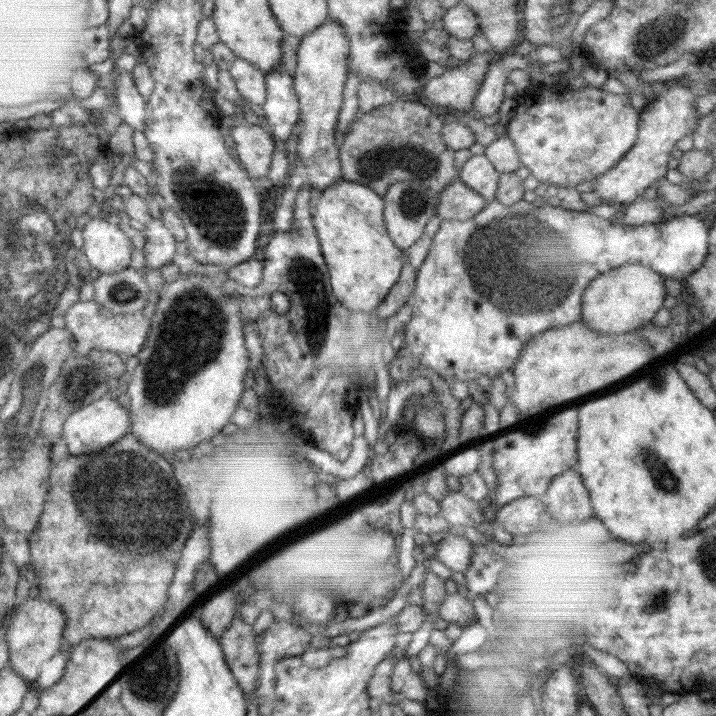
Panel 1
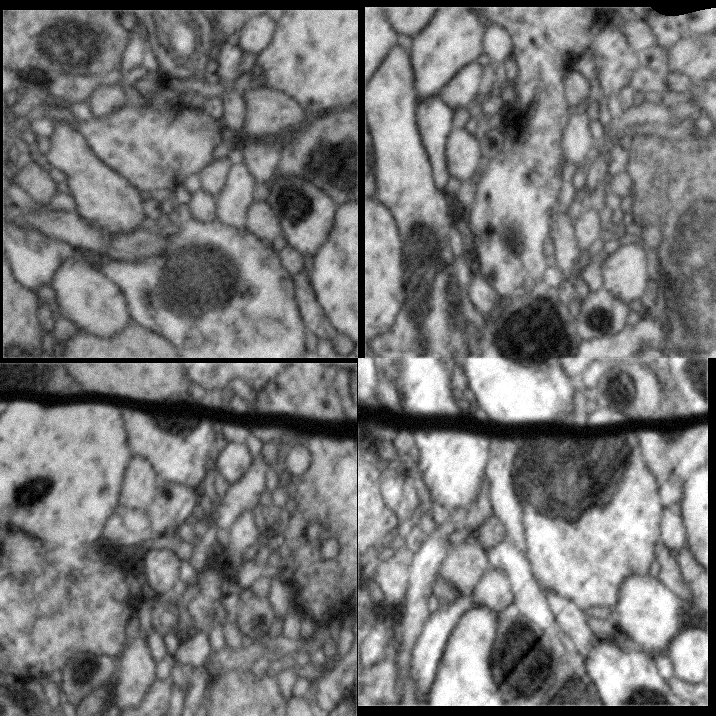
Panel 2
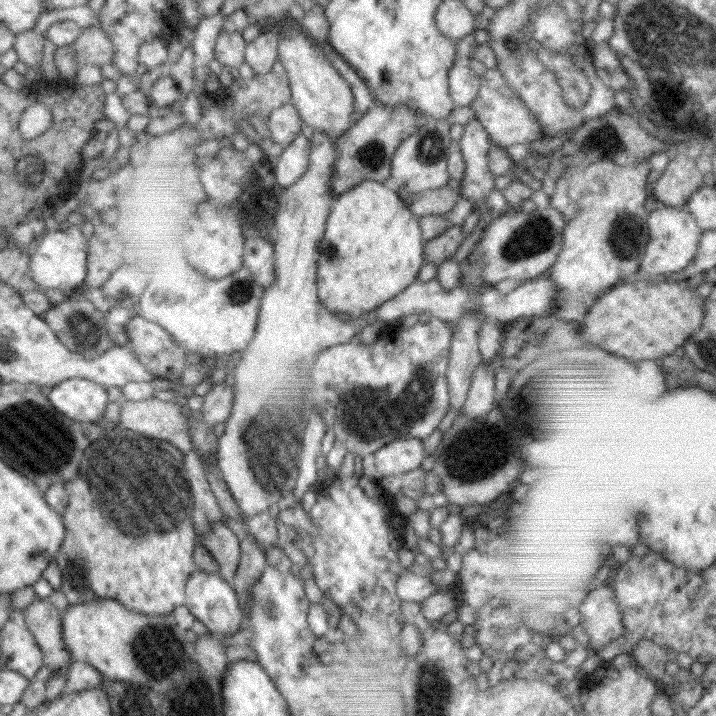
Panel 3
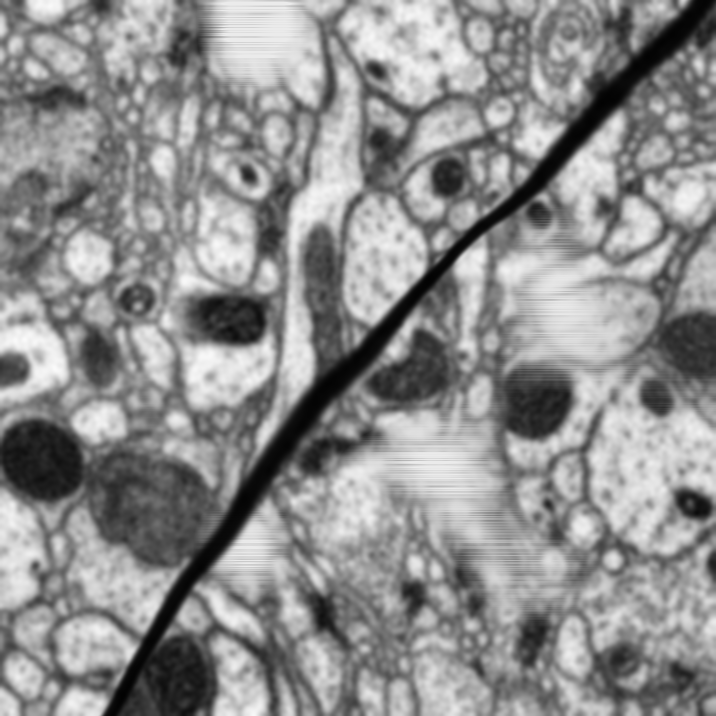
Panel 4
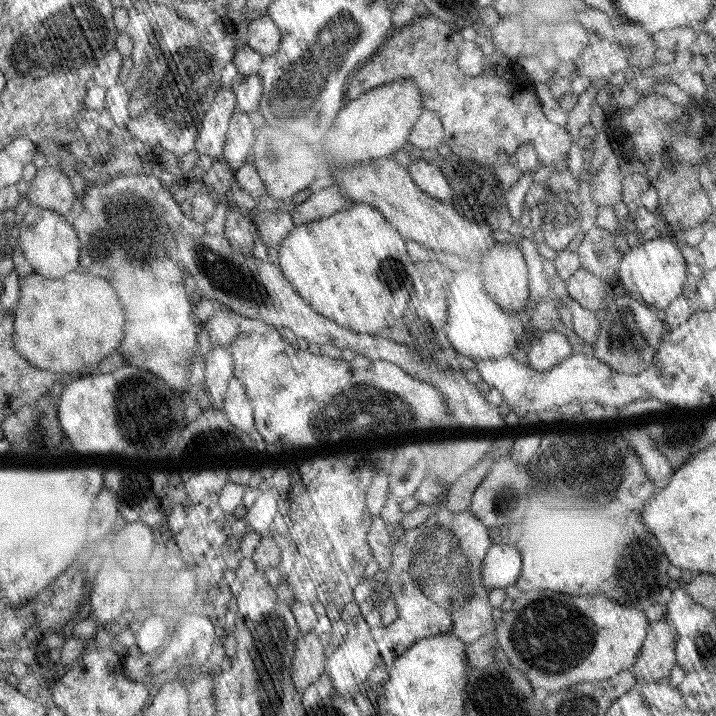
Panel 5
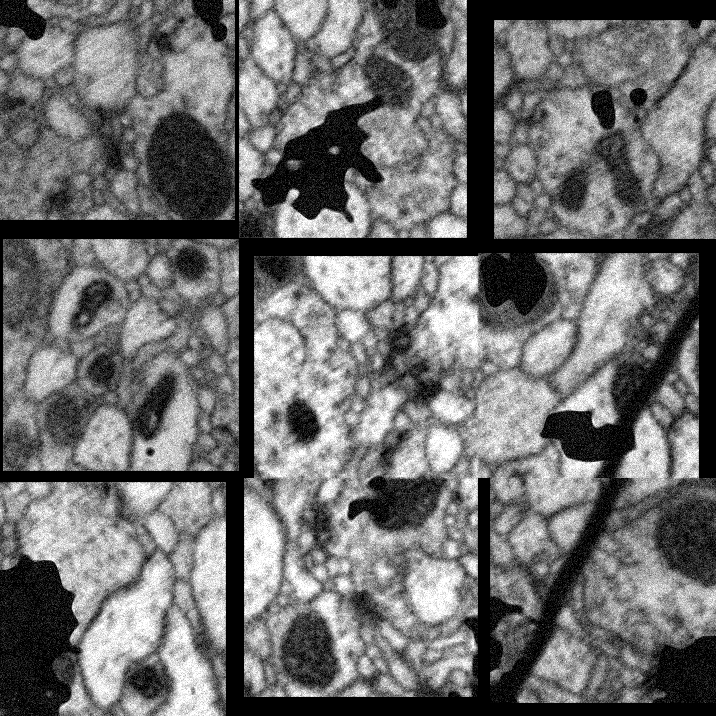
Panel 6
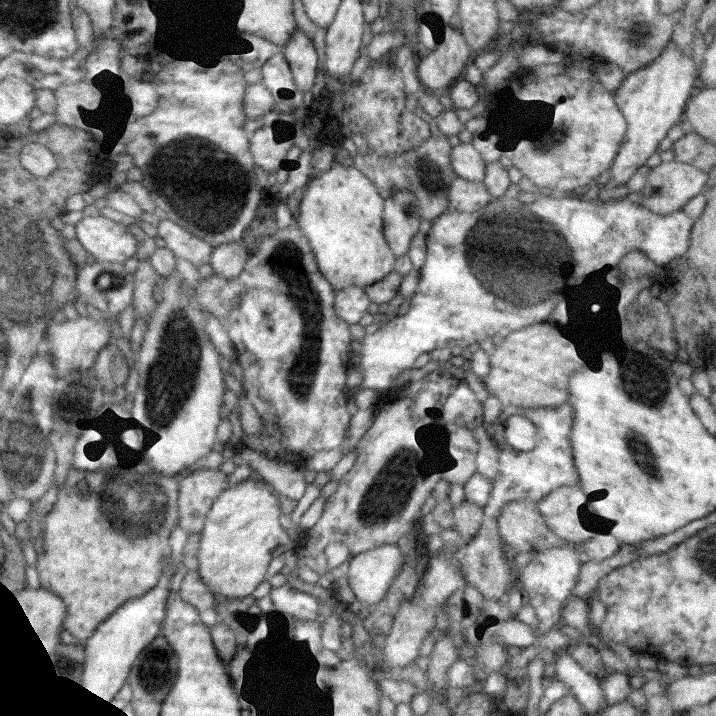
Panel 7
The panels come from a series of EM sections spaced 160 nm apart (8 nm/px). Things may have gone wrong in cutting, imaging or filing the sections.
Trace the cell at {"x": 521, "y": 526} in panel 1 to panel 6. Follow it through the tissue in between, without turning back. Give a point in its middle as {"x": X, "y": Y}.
{"x": 530, "y": 542}

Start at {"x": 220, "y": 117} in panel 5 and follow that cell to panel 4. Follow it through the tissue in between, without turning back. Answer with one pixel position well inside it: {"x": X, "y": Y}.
{"x": 539, "y": 136}

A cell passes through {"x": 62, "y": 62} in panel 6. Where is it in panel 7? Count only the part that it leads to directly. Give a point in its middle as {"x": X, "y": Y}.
{"x": 5, "y": 103}

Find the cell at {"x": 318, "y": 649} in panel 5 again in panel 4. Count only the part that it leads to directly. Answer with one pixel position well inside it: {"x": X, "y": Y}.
{"x": 401, "y": 702}

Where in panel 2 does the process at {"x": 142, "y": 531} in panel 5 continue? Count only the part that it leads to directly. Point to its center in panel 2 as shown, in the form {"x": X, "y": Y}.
{"x": 163, "y": 569}

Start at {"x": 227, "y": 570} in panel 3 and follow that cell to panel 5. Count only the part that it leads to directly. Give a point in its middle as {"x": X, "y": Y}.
{"x": 501, "y": 498}

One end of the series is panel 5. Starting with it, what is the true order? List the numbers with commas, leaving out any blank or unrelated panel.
5, 3, 4, 2, 1, 7, 6

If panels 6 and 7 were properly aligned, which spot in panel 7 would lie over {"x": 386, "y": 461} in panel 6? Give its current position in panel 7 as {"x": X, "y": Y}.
{"x": 368, "y": 424}

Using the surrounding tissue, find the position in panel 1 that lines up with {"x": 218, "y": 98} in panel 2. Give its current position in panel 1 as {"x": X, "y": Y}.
{"x": 505, "y": 89}

